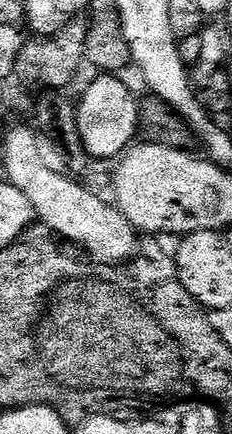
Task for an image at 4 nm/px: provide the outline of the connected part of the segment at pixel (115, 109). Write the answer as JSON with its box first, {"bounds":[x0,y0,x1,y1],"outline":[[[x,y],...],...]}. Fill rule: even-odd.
{"bounds":[77,73,139,160],"outline":[[[104,73],[94,78],[77,104],[81,141],[93,160],[117,158],[131,146],[130,141],[137,136],[139,100],[115,74]]]}

